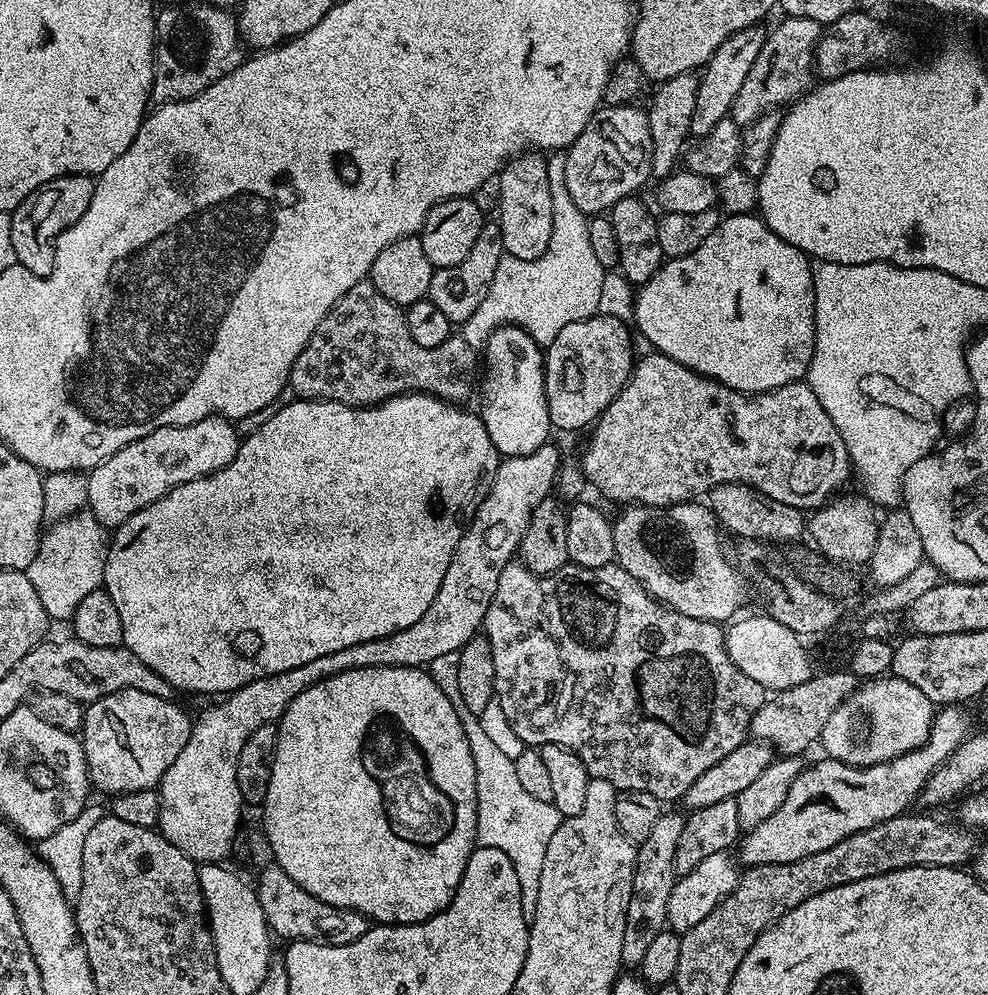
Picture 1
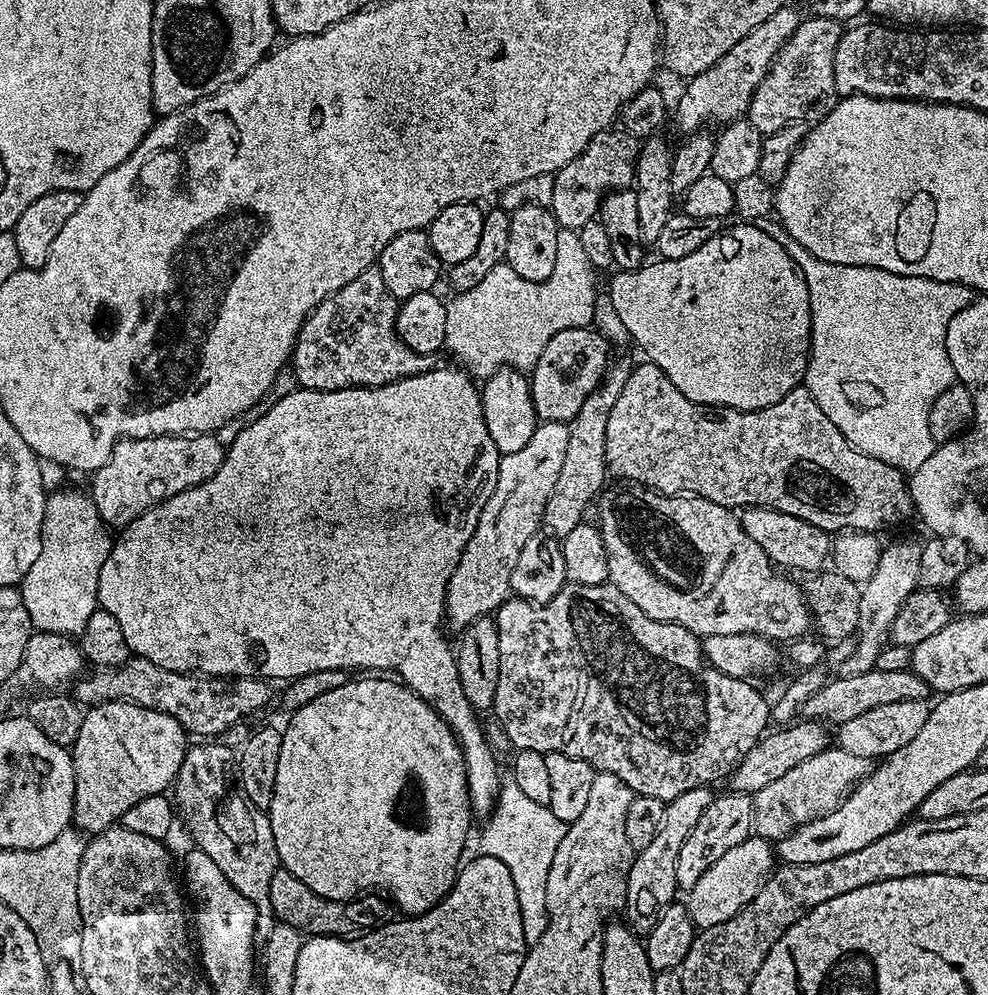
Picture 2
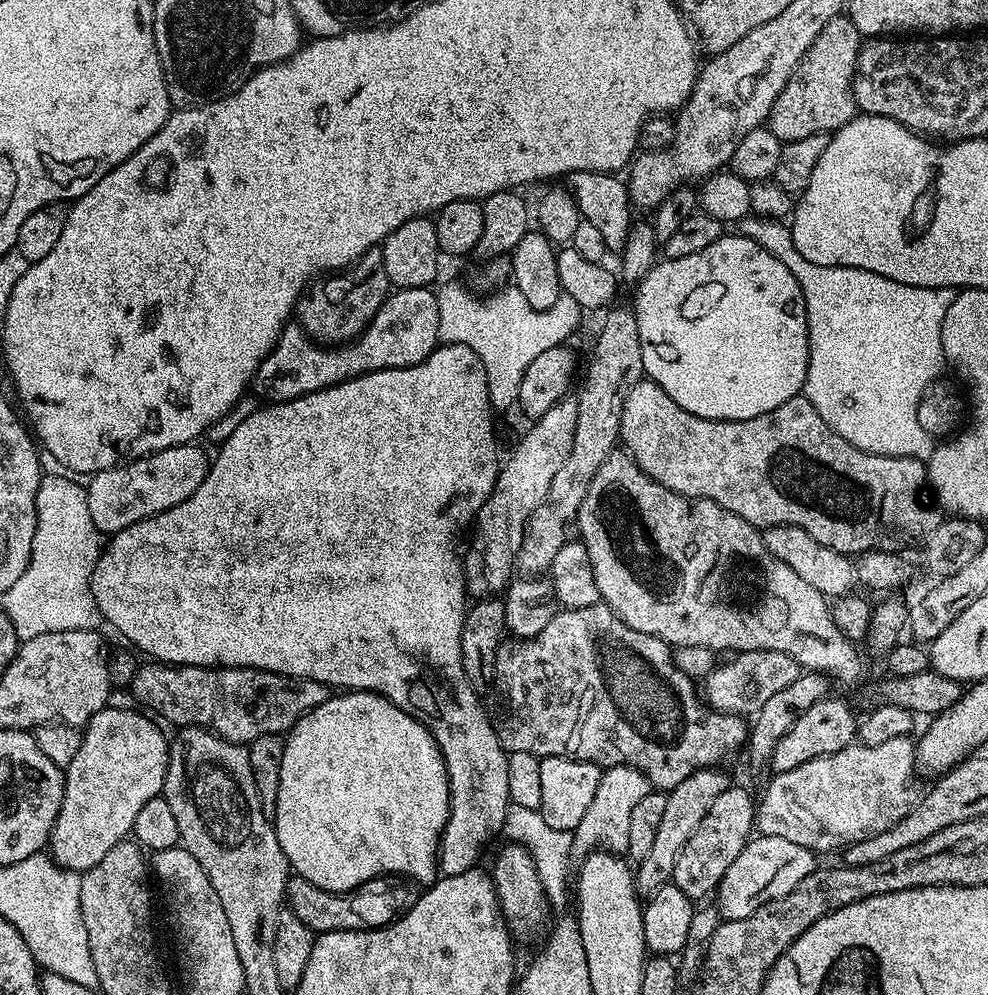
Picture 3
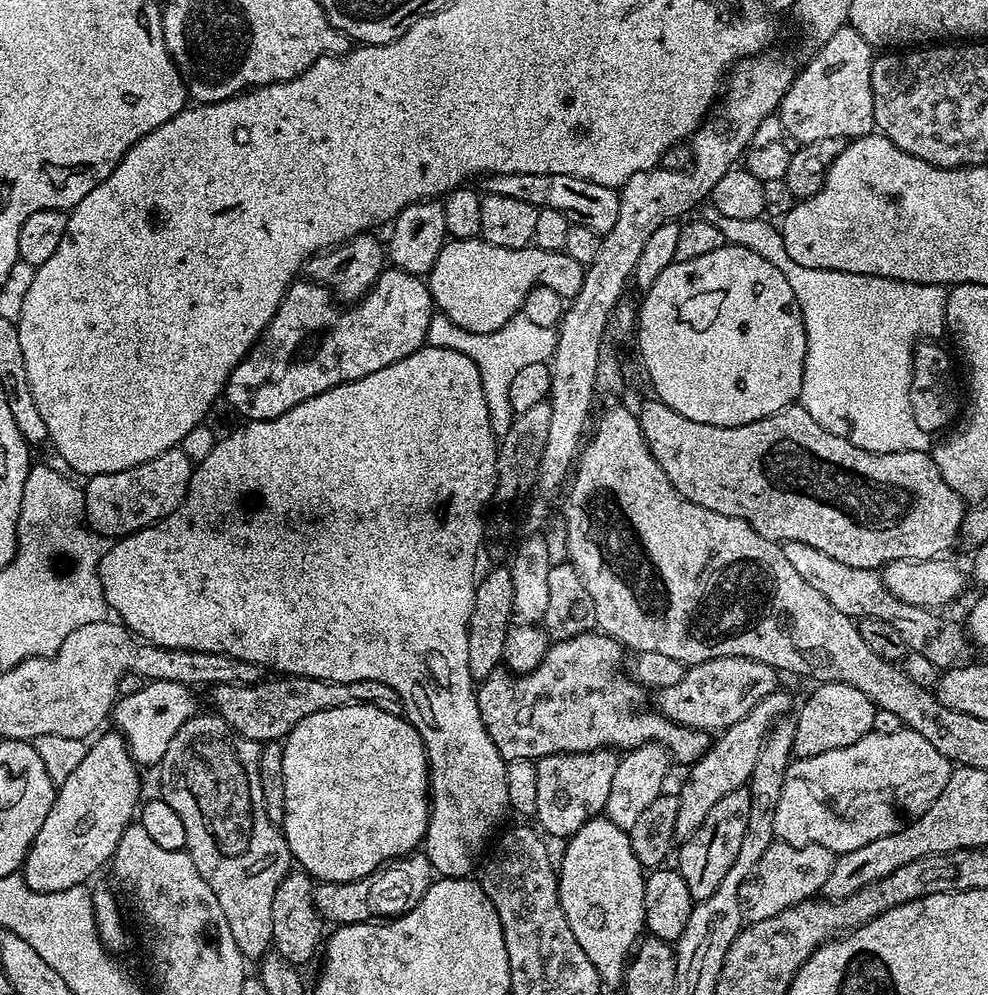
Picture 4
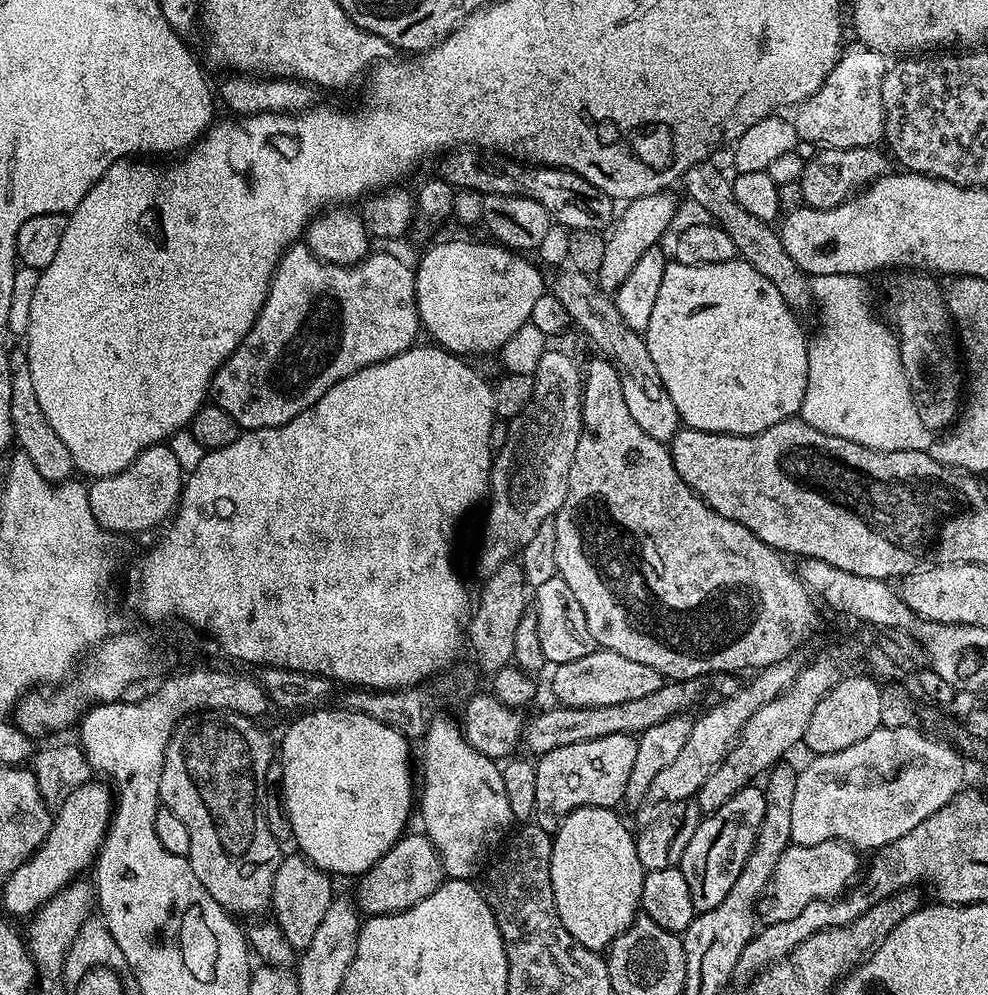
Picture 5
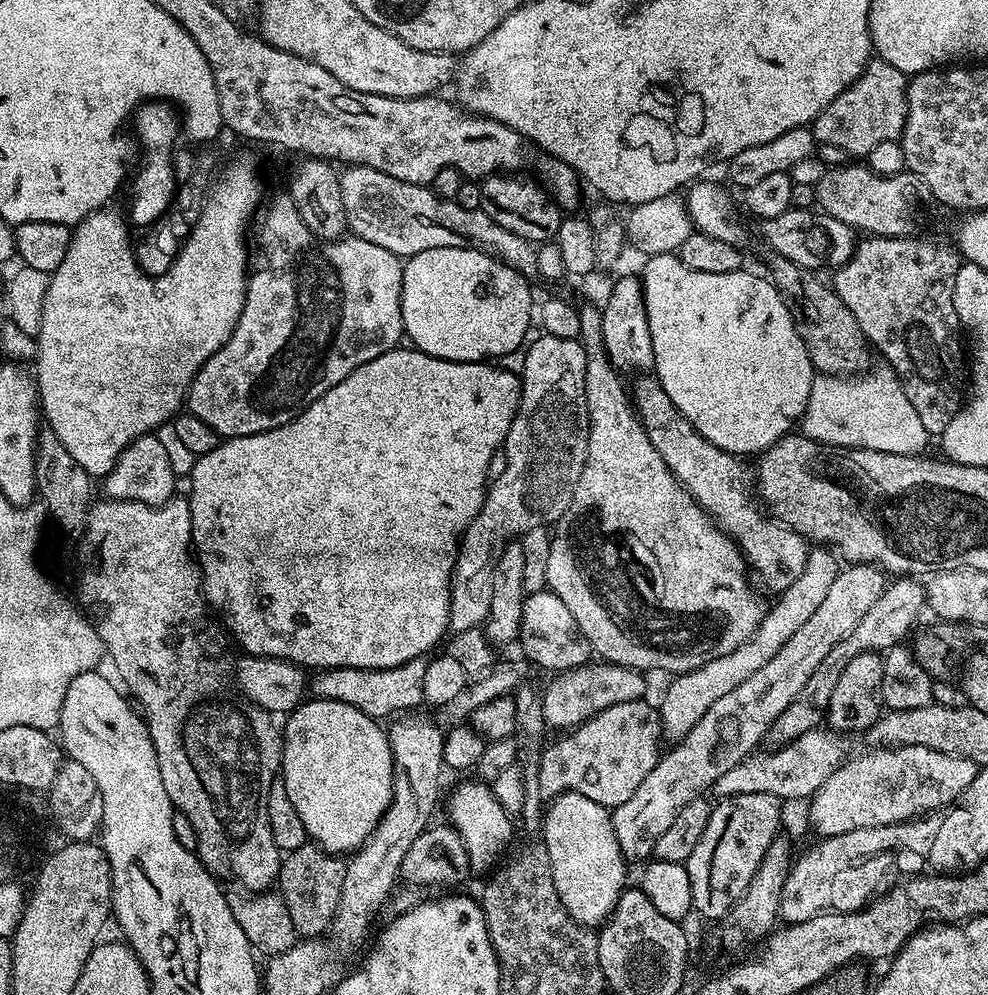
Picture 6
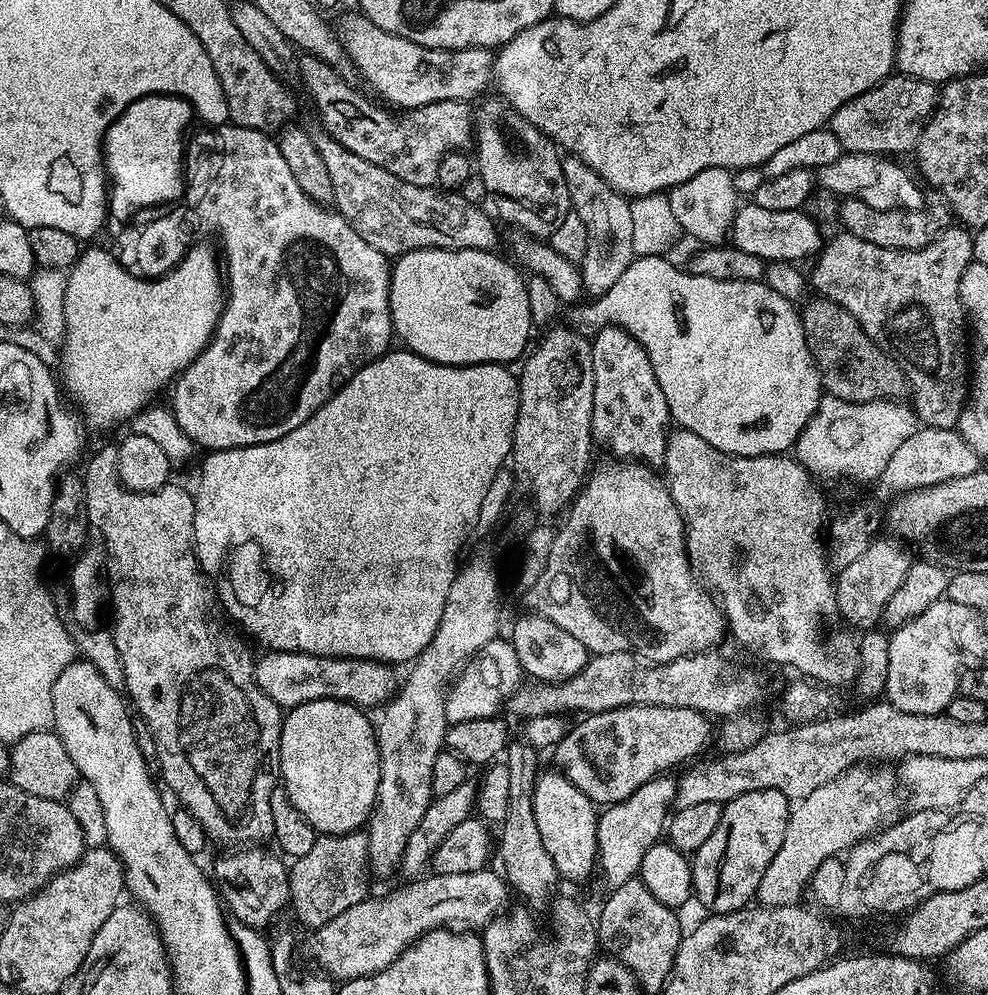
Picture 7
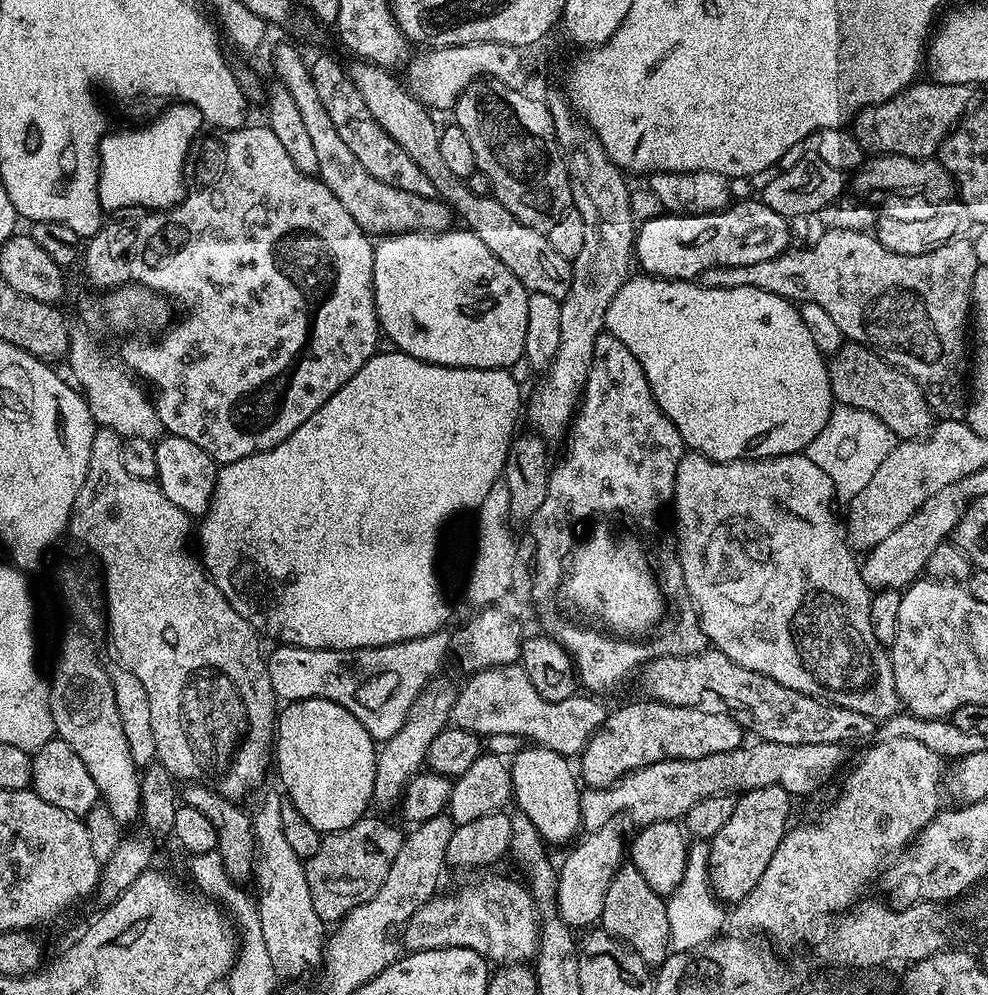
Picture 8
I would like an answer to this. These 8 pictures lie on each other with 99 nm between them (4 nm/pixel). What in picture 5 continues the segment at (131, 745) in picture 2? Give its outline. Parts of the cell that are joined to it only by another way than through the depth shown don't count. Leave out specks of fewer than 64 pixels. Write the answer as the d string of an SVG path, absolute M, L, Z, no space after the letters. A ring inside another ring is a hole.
M93 778L87 784L78 786L55 809L52 825L38 851L28 857L28 861L2 886L4 892L4 908L9 917L31 917L54 894L72 883L81 874L93 867L100 855L100 847L104 844L104 835L108 833L108 825L112 822L114 811L114 792L107 783Z

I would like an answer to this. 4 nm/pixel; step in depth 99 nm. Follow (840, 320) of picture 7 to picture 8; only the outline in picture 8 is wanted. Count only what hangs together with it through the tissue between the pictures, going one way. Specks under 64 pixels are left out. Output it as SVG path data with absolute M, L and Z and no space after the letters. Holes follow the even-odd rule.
M845 342L827 361L832 399L837 405L845 404L874 414L900 440L918 440L934 427L934 413L924 396L920 383L884 360L863 344Z

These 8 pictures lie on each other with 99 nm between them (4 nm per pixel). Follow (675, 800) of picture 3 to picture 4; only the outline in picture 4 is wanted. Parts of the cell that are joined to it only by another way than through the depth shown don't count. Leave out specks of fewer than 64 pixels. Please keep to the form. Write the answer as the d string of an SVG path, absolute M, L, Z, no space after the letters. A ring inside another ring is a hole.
M783 690L766 694L746 718L734 722L734 726L724 729L709 743L708 752L687 769L688 777L684 785L678 789L678 822L674 822L674 834L677 841L683 842L694 834L702 822L706 822L706 814L714 810L718 798L730 794L730 790L738 790L749 783L754 773L755 763L758 762L759 752L763 750L764 740L772 729L777 718L787 717L793 711L792 696Z

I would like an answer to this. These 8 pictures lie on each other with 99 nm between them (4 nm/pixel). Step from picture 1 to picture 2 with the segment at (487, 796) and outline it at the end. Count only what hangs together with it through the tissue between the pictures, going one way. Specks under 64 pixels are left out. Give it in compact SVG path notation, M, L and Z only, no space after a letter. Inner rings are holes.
M511 778L501 783L496 805L483 824L479 851L485 856L498 858L498 862L503 862L506 870L510 870L514 890L518 890L518 910L522 910L524 941L530 946L536 944L548 925L546 877L550 875L550 862L554 862L566 825L562 818L554 818L546 804L532 801Z

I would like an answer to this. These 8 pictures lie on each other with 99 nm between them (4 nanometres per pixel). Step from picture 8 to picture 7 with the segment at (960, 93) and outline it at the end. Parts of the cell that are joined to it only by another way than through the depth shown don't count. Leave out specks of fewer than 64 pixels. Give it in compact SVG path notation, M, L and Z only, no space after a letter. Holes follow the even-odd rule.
M893 74L886 77L881 84L876 84L870 90L858 94L858 98L854 98L850 102L843 104L833 114L830 121L830 129L835 138L838 138L838 142L841 143L845 153L861 152L862 154L870 154L871 156L896 154L892 152L911 153L915 149L918 138L922 134L925 122L932 117L932 112L936 108L937 99L937 85L926 82L925 80L919 80L913 76Z

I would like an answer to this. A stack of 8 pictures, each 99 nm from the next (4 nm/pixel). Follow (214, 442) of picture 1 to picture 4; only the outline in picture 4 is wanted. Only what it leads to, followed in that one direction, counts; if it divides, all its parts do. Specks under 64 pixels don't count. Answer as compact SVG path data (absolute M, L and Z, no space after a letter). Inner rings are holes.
M177 446L130 470L87 477L82 488L87 523L104 538L129 536L157 524L180 505L182 498L186 498L193 467L193 460Z

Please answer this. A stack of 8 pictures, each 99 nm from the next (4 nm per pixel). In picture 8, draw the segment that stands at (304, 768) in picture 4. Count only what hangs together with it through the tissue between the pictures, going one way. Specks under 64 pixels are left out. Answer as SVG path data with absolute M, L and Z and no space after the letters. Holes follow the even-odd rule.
M322 698L293 700L285 703L279 709L274 733L274 768L280 771L280 780L284 783L285 790L288 791L287 799L298 810L298 814L302 814L302 818L306 818L306 822L310 822L310 826L314 826L314 830L318 830L321 834L346 830L350 826L354 826L354 822L358 822L369 811L368 804L373 803L372 791L374 790L377 751L377 741L373 740L372 735L366 730L366 726L362 726L362 722L358 722L358 718L354 718L354 714L350 714L350 710L338 706L338 702L330 702Z

